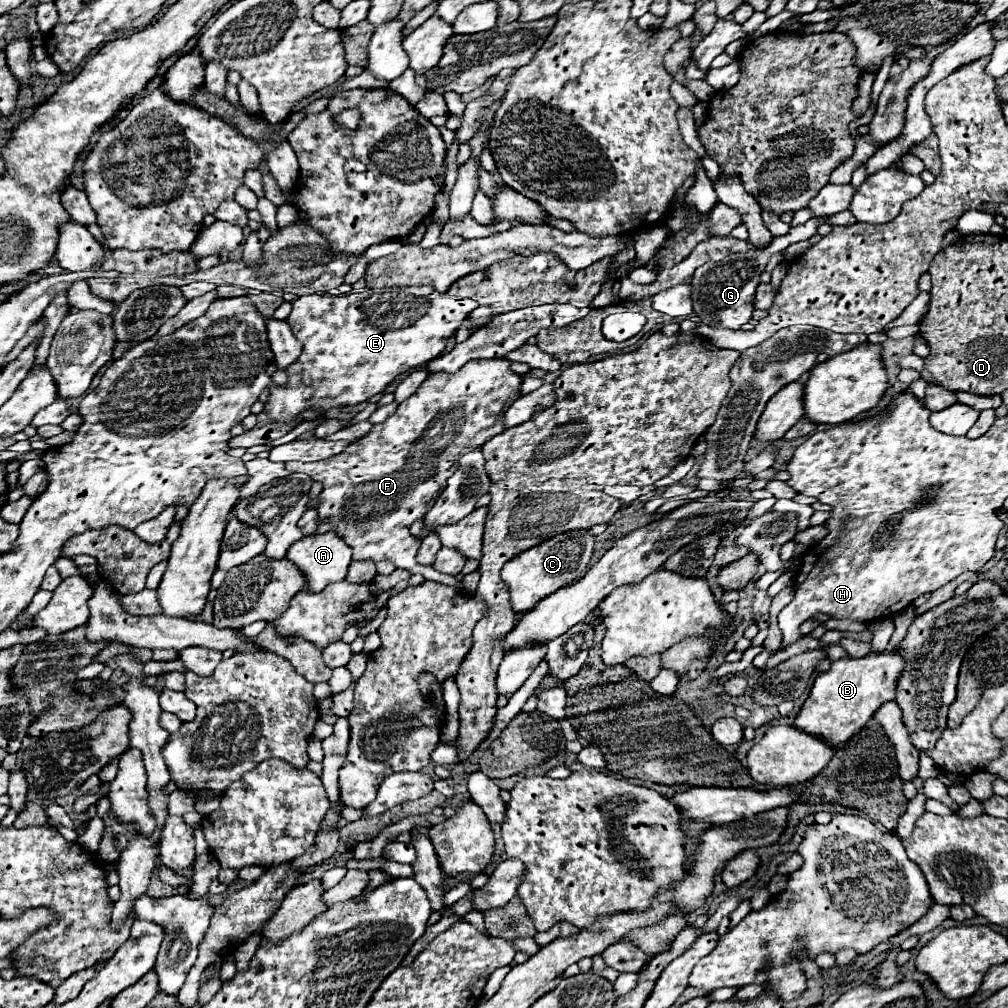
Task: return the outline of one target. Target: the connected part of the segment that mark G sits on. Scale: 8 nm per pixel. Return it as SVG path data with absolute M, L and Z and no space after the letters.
M771 244L763 250L749 250L749 252L733 252L729 262L705 262L699 266L689 284L691 284L691 300L693 312L701 318L703 324L721 326L737 330L749 322L753 314L753 296L759 284L759 276L765 270L767 260L773 256Z

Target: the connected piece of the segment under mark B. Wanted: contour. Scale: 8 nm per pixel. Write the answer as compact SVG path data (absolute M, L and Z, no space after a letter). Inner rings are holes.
M869 652L861 658L841 658L831 662L827 672L817 674L809 698L801 706L795 726L807 734L827 740L831 746L839 746L861 730L877 708L895 698L897 680L905 670L903 654L893 652Z

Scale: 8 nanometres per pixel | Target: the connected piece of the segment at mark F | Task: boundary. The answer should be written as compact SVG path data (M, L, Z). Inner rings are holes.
M507 358L471 360L455 374L431 374L413 396L397 406L393 416L389 416L381 424L375 424L367 436L351 442L341 454L317 462L287 462L285 468L289 472L305 472L315 482L323 484L323 492L319 494L317 504L317 532L335 532L347 546L351 546L353 560L389 560L397 568L409 570L411 574L421 574L426 580L462 590L462 582L457 581L454 576L440 573L433 566L417 564L415 557L421 540L413 536L409 529L415 520L421 520L433 508L431 502L435 504L435 500L445 490L445 482L455 472L461 452L465 454L471 448L479 448L481 444L503 432L503 412L521 396L519 386L521 376L509 368Z

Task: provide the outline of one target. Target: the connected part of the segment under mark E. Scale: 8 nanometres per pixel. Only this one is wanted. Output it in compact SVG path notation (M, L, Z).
M409 286L409 288L391 288L391 290L371 290L361 288L349 296L331 296L331 294L311 294L301 296L291 302L293 310L287 322L293 328L295 338L303 344L301 356L285 368L287 382L283 386L273 384L269 388L269 400L265 404L265 414L279 424L299 422L305 410L315 410L325 414L333 408L353 408L361 402L367 402L377 392L383 392L385 386L395 380L399 374L419 368L429 360L437 358L447 344L447 338L453 336L467 314L477 308L475 300L469 298L451 298L439 294L427 286Z

